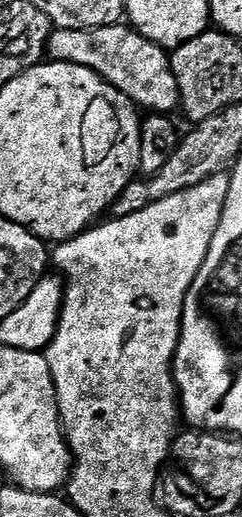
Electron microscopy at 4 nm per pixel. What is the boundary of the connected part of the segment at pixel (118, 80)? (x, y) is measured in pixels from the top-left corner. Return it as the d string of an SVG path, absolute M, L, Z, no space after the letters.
M116 24L92 30L52 29L47 54L52 62L68 62L97 72L144 111L171 116L174 110L176 113L180 109L177 76L173 76L170 53L153 44L153 40L145 40L145 36L132 30L130 25Z

